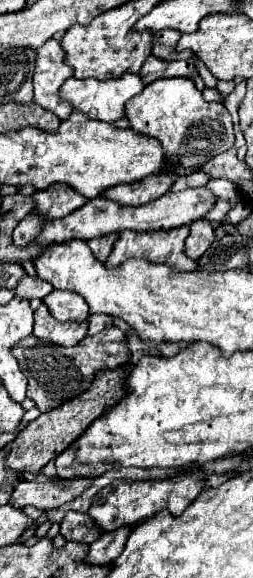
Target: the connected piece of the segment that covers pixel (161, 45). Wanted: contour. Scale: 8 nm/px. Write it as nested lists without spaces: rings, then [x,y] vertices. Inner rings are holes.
[[[161,30],[153,34],[153,56],[161,60],[187,60],[193,52],[175,52],[175,44],[181,38],[181,32]]]

